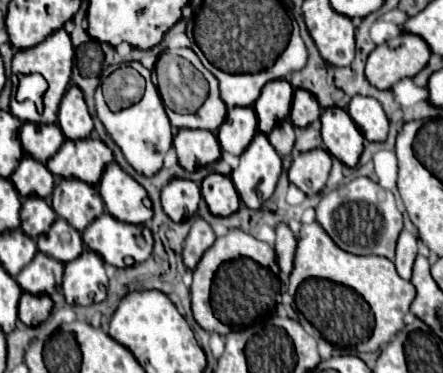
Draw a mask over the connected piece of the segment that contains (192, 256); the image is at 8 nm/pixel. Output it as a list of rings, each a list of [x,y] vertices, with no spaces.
[[[198,216],[198,218],[194,220],[192,228],[190,228],[188,238],[186,238],[186,246],[184,246],[184,252],[182,252],[184,264],[186,264],[190,270],[194,270],[196,264],[198,264],[198,260],[202,258],[202,254],[214,244],[214,240],[216,240],[216,236],[214,236],[212,226],[210,226],[204,218]]]

